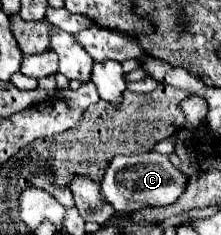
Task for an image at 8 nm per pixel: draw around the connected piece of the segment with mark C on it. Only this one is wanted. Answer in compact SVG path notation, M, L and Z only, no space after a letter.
M148 151L142 155L118 155L112 159L104 179L100 181L104 199L112 203L112 207L120 213L130 213L130 211L140 211L144 207L162 207L174 203L186 189L188 177L184 177L168 157Z

